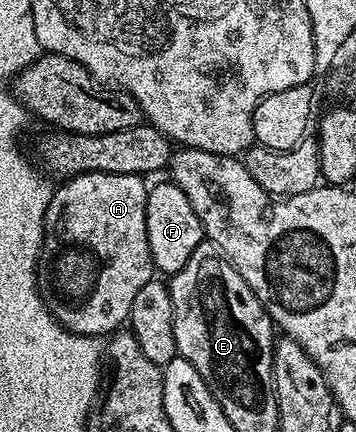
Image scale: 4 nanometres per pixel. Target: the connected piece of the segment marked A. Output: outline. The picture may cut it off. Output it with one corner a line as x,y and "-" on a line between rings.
93,172
92,174
76,174
74,178
68,178
62,184
54,187
47,215
43,217
43,247
39,249
39,264
37,273
39,276
39,295
43,303
49,308
49,312
61,325
74,334
90,334
92,336
107,336
118,331
130,319
133,299
145,283
152,281
153,267
151,253
149,252
149,236
145,232
145,204
147,203
148,183
137,174
106,174
105,172

